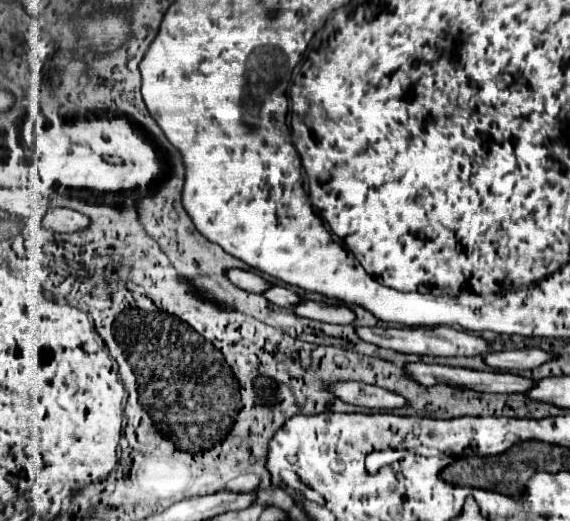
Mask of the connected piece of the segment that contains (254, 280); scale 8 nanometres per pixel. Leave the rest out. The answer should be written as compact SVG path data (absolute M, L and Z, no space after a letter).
M241 269L229 271L229 279L231 279L231 283L235 283L237 287L241 287L241 289L245 289L245 291L251 291L251 293L263 293L263 291L267 291L267 289L273 287L273 283L269 283L269 281L263 279L261 275L251 273L251 271L241 271Z

